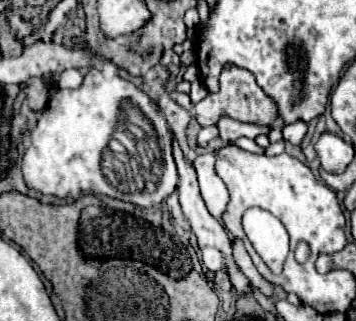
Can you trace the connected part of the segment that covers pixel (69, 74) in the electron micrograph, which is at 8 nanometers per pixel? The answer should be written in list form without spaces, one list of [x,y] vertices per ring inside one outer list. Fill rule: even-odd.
[[[67,69],[61,73],[61,79],[59,79],[59,87],[67,87],[67,89],[77,89],[79,85],[83,83],[83,75],[79,69]]]

